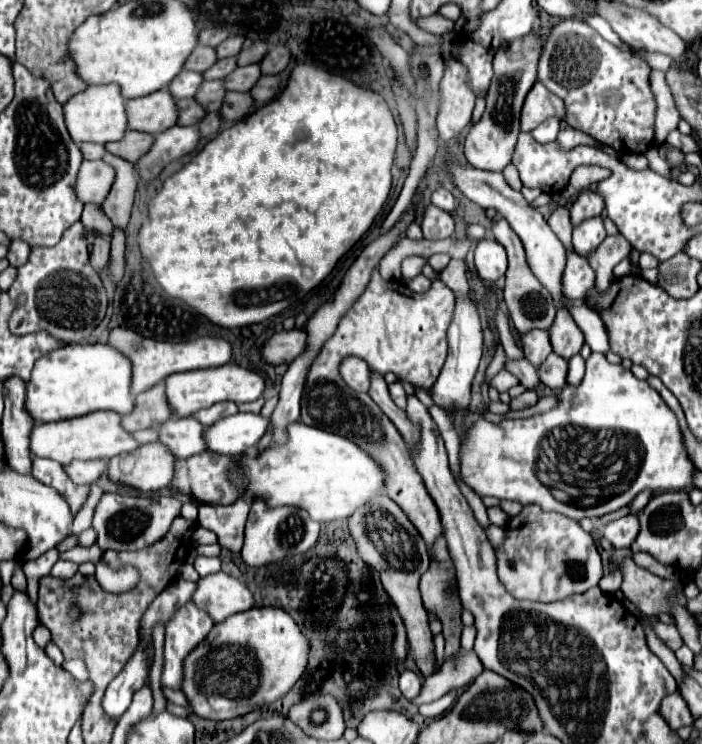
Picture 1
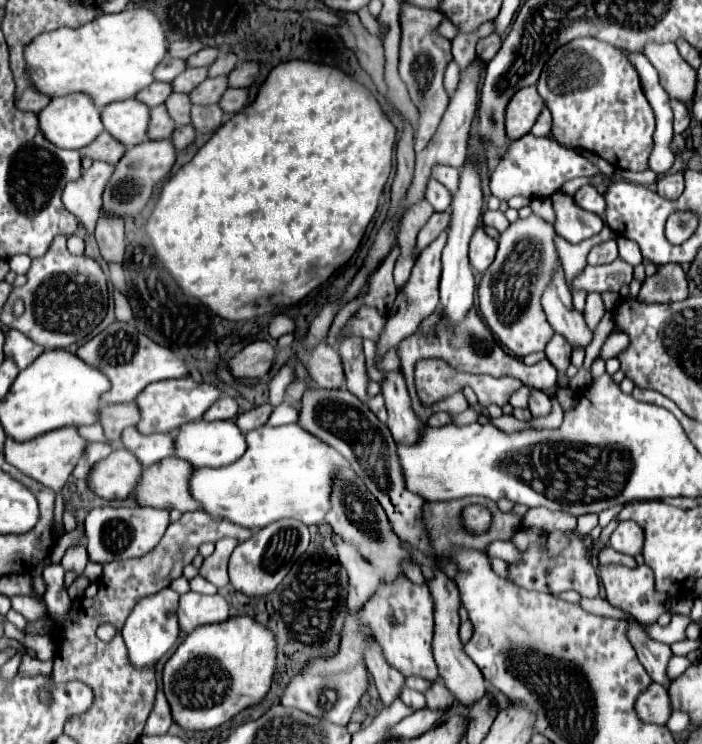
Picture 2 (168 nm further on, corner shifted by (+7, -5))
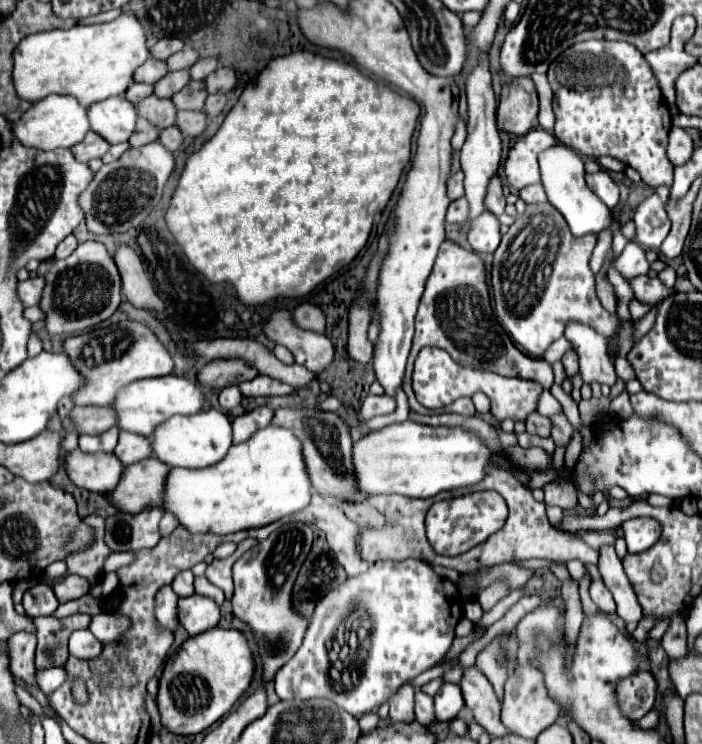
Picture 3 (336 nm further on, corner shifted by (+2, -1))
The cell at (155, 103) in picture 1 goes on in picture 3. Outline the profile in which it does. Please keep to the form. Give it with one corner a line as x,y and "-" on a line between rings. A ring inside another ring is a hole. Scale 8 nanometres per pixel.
125,96
97,102
87,112
91,130
101,134
109,144
127,142
135,132
135,124
139,118
137,106
129,102

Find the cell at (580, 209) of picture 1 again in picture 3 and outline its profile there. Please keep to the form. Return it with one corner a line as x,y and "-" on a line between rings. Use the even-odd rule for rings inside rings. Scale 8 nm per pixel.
601,170
597,174
587,174
585,180
587,180
589,190
595,192
599,196
599,200
603,204
607,204
607,208
613,210
617,206
617,202
619,202
619,188
617,188
617,184
611,180
611,176
605,170

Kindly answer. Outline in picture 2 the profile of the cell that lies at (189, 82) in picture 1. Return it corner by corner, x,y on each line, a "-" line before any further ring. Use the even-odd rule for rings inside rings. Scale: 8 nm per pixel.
152,82
148,88
142,88
142,90
136,94
136,98
152,108
152,106
156,106
156,104
164,104
164,100
166,100
170,94
172,94
170,84
166,84
166,82

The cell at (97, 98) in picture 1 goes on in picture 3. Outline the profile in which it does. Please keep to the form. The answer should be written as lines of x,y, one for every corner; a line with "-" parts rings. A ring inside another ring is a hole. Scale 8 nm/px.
51,94
29,108
25,116
15,126
15,136
21,140
21,144
31,146
31,148
41,148
41,150
55,150
55,148
71,148
79,144
85,134
91,130
89,126
89,116
87,110
73,98
73,96
61,96
61,94

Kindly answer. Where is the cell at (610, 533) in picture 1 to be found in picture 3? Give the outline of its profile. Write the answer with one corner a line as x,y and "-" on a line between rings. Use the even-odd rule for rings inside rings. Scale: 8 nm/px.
633,518
623,522
623,538
627,542
627,550
631,554
645,552
651,548
661,534
661,526
653,518

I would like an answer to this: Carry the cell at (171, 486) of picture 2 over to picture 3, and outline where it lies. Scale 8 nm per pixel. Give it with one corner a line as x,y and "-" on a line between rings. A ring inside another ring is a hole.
157,458
127,466
121,484
111,492
111,502
129,514
143,512
145,508
161,508
169,472
171,466

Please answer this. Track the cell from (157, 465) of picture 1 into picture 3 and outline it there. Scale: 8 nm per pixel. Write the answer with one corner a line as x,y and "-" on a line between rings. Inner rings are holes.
73,450
67,454
65,462
73,484
99,494
113,492
125,470
123,462
115,454
105,452
85,454
81,450

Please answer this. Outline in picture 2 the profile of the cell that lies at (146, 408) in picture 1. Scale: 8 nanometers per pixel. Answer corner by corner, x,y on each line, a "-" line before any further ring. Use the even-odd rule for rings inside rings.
114,404
114,406
100,406
100,424
104,428
104,436
108,440
118,440
122,430
134,426
140,420
136,404

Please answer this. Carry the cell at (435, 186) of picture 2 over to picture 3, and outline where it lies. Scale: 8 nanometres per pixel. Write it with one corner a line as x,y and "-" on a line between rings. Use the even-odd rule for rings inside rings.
455,172
447,178
447,196
449,200
457,200
463,196
463,172

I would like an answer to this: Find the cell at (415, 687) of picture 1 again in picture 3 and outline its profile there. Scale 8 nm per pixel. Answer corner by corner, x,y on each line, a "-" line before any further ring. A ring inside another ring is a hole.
415,692
415,718
423,726
429,726
433,722
433,698
425,692

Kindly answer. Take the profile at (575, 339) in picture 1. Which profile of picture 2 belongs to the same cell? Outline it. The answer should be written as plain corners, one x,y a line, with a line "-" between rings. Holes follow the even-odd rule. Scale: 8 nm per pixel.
556,334
556,336
548,342
548,346
546,346
544,352
546,352
546,358
552,362
552,366
558,370
558,374
564,376
566,370
568,370
568,366
570,366
570,354
572,354
572,348
570,348
570,344
564,340
564,336

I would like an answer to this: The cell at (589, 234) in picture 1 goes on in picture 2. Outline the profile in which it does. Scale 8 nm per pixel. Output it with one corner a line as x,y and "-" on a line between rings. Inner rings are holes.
556,190
550,196
550,200
552,200
554,212
556,212
556,218
554,218
556,234
566,238
568,242
578,244
578,242
598,234
604,228
602,216
580,210
580,206
574,202
574,198
568,196
566,192

